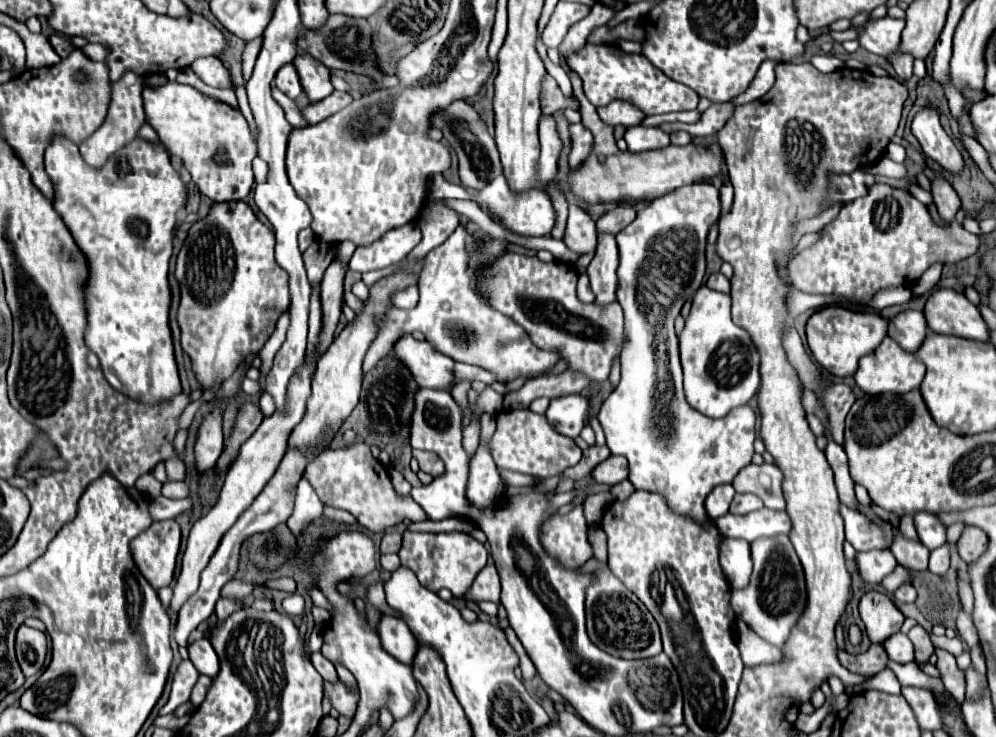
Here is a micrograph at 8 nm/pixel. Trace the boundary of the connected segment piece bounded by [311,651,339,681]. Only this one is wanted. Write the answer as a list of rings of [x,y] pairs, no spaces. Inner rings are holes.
[[[319,651],[317,653],[311,653],[311,663],[315,665],[315,669],[319,671],[319,675],[325,679],[325,681],[337,681],[337,671],[333,667],[333,663],[329,659],[325,659]]]

